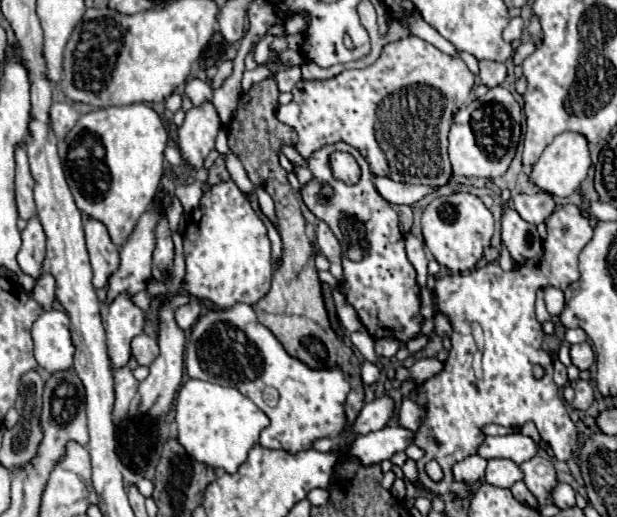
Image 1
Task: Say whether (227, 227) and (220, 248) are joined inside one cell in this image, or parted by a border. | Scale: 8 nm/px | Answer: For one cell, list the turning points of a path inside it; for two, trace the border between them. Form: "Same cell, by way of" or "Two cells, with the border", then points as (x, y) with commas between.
Same cell, by way of (218, 247)

